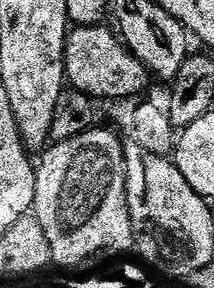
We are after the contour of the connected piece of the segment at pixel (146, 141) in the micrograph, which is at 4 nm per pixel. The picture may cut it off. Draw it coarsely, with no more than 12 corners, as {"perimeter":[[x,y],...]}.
{"perimeter":[[74,90],[57,98],[52,133],[78,134],[95,106],[143,151],[174,151],[168,113],[151,102],[94,99]]}

